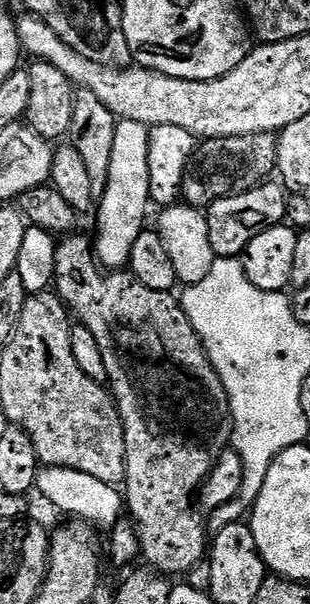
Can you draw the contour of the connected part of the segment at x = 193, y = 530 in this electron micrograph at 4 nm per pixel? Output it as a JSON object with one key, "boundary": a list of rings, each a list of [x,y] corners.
{"boundary":[[[68,234],[62,239],[58,241],[55,245],[55,279],[53,281],[54,291],[57,293],[60,298],[62,298],[63,303],[67,305],[70,315],[74,317],[78,323],[81,323],[85,326],[85,330],[89,330],[89,334],[93,334],[93,338],[97,341],[98,348],[101,349],[101,358],[105,358],[105,370],[107,371],[107,384],[109,385],[109,391],[112,396],[115,398],[115,404],[119,407],[119,417],[121,418],[121,422],[123,423],[123,433],[125,434],[125,454],[127,455],[127,475],[125,477],[125,508],[126,511],[131,511],[130,519],[133,521],[133,527],[135,533],[137,534],[137,538],[139,539],[139,550],[142,556],[142,559],[147,559],[152,569],[154,571],[168,577],[168,578],[176,578],[175,576],[179,576],[182,574],[190,573],[191,569],[196,567],[200,563],[199,560],[208,555],[209,552],[209,528],[205,523],[204,517],[203,520],[198,516],[197,513],[191,509],[191,500],[193,504],[193,497],[196,495],[197,489],[203,485],[204,480],[207,479],[207,475],[211,473],[213,470],[213,466],[215,465],[215,461],[219,459],[220,456],[223,455],[225,449],[229,444],[229,437],[231,434],[231,425],[229,423],[231,419],[231,407],[229,406],[229,398],[227,397],[227,391],[225,390],[225,386],[221,382],[221,378],[217,374],[217,370],[213,366],[213,362],[209,358],[209,354],[205,350],[205,346],[201,342],[201,338],[197,334],[197,330],[193,330],[193,322],[189,322],[189,318],[185,314],[185,310],[183,309],[180,297],[178,295],[172,294],[171,292],[162,292],[161,290],[149,290],[149,286],[145,286],[145,282],[141,282],[138,280],[134,274],[130,272],[130,270],[104,270],[95,254],[95,249],[93,247],[92,241],[90,239],[87,240],[83,236],[79,236],[80,234]]]}

